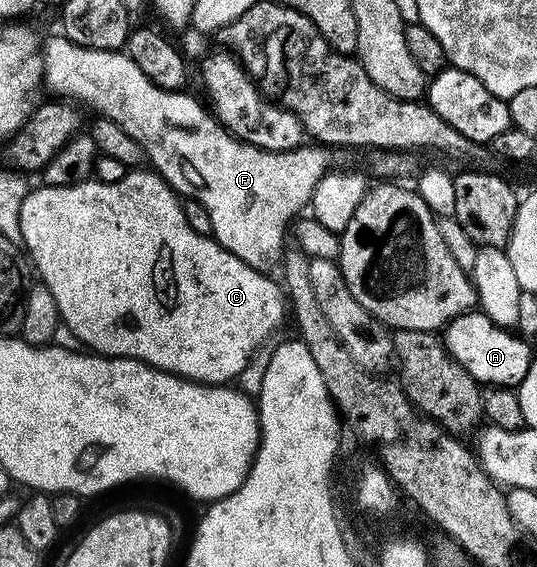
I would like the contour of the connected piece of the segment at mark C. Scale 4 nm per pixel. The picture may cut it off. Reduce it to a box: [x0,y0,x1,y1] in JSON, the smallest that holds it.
[19,170,288,386]

